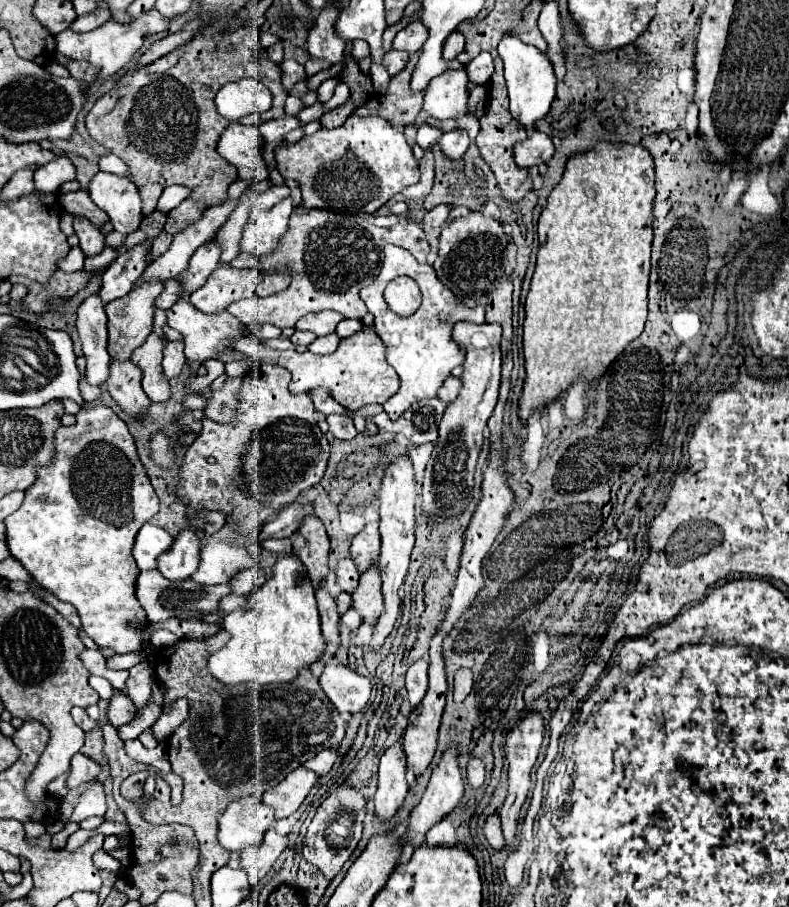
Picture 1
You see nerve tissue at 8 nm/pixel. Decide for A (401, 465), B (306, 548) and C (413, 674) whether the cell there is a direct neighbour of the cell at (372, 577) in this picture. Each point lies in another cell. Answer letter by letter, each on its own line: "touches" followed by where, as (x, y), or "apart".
A: touches (381, 592)
B: apart
C: apart

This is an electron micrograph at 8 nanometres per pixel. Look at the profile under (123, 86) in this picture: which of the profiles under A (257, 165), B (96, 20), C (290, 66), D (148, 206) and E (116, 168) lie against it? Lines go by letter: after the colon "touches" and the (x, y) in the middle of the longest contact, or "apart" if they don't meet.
A: touches (223, 156)
B: apart
C: touches (280, 79)
D: touches (153, 182)
E: touches (123, 162)

